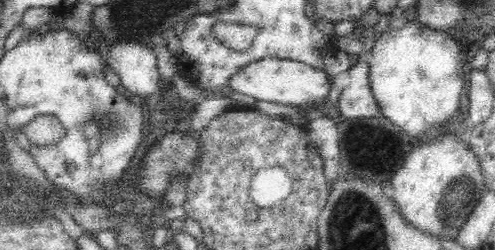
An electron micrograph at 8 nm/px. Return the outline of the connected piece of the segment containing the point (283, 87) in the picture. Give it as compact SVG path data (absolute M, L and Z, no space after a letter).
M266 57L254 61L234 73L227 80L227 90L252 96L257 101L276 102L278 104L294 104L299 108L322 107L327 104L328 81L331 78L324 69L312 67L304 62Z

